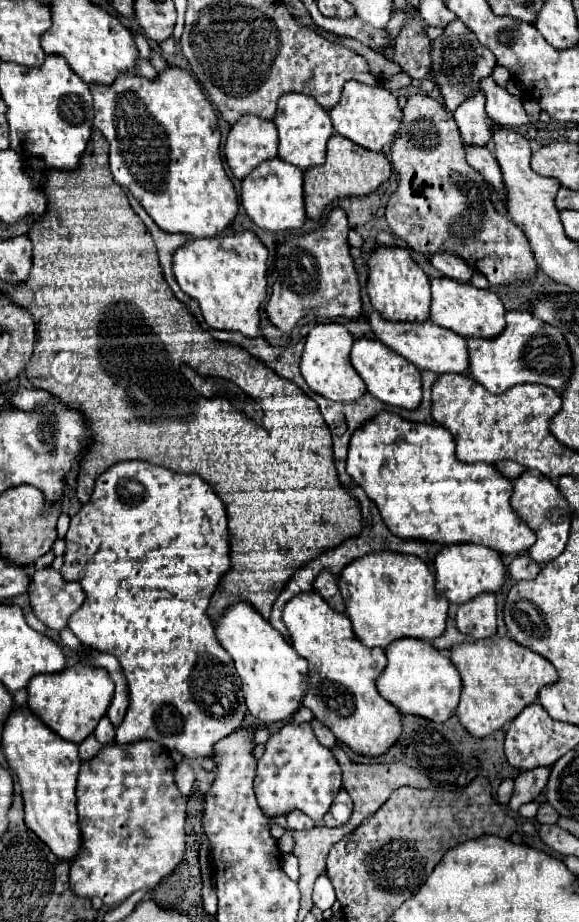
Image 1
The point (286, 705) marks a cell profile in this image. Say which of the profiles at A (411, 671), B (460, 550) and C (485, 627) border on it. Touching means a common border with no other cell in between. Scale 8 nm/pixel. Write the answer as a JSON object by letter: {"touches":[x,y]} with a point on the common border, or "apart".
{"A":"apart","B":"apart","C":"apart"}

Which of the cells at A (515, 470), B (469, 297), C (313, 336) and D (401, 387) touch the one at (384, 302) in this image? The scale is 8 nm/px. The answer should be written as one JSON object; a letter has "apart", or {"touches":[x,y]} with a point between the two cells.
{"A":"apart","B":{"touches":[430,299]},"C":"apart","D":"apart"}

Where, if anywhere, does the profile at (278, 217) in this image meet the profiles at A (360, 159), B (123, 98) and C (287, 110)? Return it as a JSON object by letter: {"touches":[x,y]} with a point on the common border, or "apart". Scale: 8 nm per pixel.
{"A":{"touches":[302,195]},"B":{"touches":[238,198]},"C":{"touches":[290,163]}}

